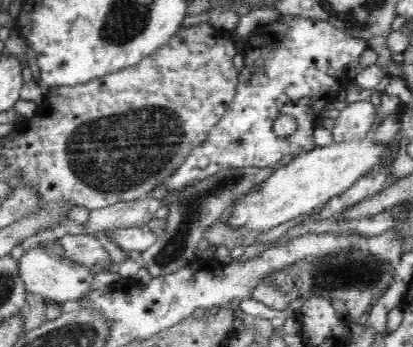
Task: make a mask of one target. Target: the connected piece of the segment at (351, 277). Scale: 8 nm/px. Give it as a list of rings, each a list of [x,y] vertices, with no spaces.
[[[359,248],[349,249],[349,251],[335,253],[335,255],[319,257],[315,261],[310,261],[310,259],[297,261],[291,267],[273,271],[253,287],[253,293],[249,295],[249,298],[261,301],[267,307],[277,309],[277,311],[283,311],[297,297],[303,297],[304,300],[311,296],[324,297],[328,300],[341,299],[350,312],[350,321],[359,324],[366,318],[379,294],[385,293],[394,282],[393,270],[393,263],[379,261],[370,252],[364,252]]]

